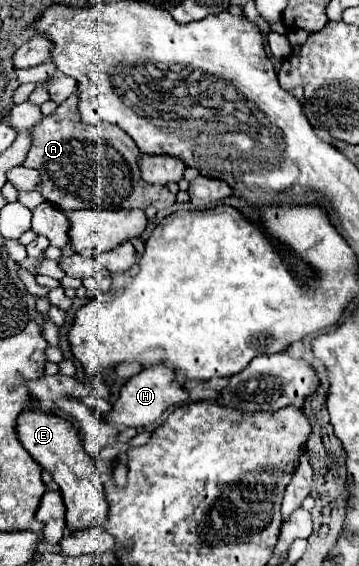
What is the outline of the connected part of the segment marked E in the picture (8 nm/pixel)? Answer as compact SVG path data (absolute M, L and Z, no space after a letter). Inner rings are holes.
M36 402L36 406L28 406L20 412L20 418L16 418L16 432L20 444L28 450L28 454L44 470L48 470L54 482L60 486L60 494L66 504L66 524L72 526L72 530L82 530L88 526L102 528L108 516L108 500L100 482L100 472L94 460L84 450L84 444L80 442L72 422L56 414L44 412Z

